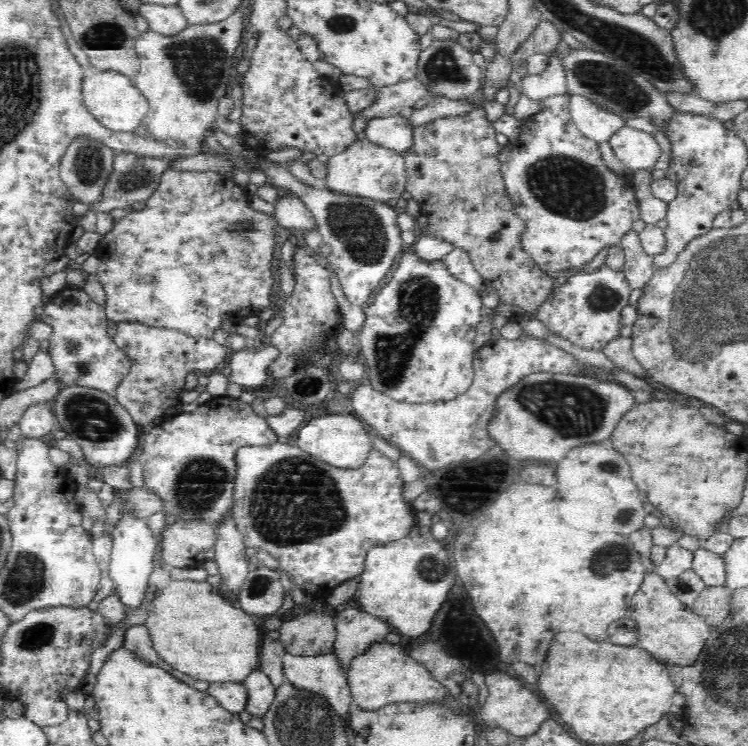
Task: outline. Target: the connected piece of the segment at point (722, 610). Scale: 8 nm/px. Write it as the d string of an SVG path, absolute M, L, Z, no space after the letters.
M708 586L698 593L689 606L702 620L712 626L728 616L730 591L725 586Z

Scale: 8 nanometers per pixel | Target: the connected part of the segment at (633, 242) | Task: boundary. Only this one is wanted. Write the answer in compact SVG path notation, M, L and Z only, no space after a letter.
M632 227L625 230L618 246L625 255L621 269L624 271L628 283L633 289L642 289L654 274L655 266L652 257L644 254L638 230L634 230Z

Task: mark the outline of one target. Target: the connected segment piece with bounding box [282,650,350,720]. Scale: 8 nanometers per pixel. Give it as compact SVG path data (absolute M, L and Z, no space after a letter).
M334 650L311 655L285 653L282 664L284 678L297 687L324 693L332 707L348 720L350 698L345 681L346 668Z

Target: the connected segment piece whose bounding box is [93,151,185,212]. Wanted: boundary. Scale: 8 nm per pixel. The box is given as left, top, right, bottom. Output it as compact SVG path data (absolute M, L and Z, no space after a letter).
M115 151L111 160L112 170L103 188L104 198L102 202L94 204L97 211L110 212L114 208L126 208L136 201L146 200L156 190L161 179L161 174L172 168L172 164L183 160L182 151L173 153L160 153L159 155L140 155L136 151Z

